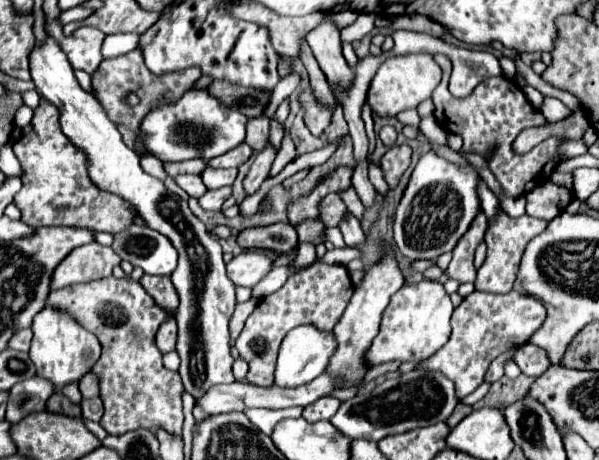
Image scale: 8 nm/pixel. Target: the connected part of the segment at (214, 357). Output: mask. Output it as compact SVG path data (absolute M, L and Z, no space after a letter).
M46 37L42 47L34 47L30 53L30 73L36 83L36 91L50 101L60 111L60 127L66 137L86 155L88 173L92 183L106 193L118 195L128 201L144 223L160 231L174 243L178 251L178 265L170 275L170 281L180 295L180 307L176 313L178 321L178 339L176 351L180 353L180 377L184 389L200 399L206 391L220 383L234 383L232 363L234 357L230 353L230 333L228 321L234 313L234 283L226 277L226 267L222 261L220 241L210 235L204 223L192 215L188 203L178 195L168 191L164 183L140 167L140 157L122 143L122 135L116 125L108 119L102 105L94 95L86 93L76 77L74 69L68 63L66 53L60 49L54 37Z

